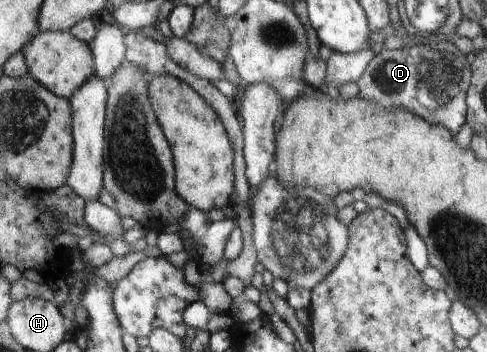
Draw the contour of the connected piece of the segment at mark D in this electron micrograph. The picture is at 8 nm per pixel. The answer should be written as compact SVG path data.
M442 42L440 45L412 45L402 49L383 49L376 54L368 63L366 71L362 73L357 84L360 88L358 95L364 101L376 101L378 105L387 106L388 109L400 108L411 110L424 119L436 125L442 125L456 133L466 119L466 89L470 83L470 63L466 61L466 55L460 53L452 42Z

